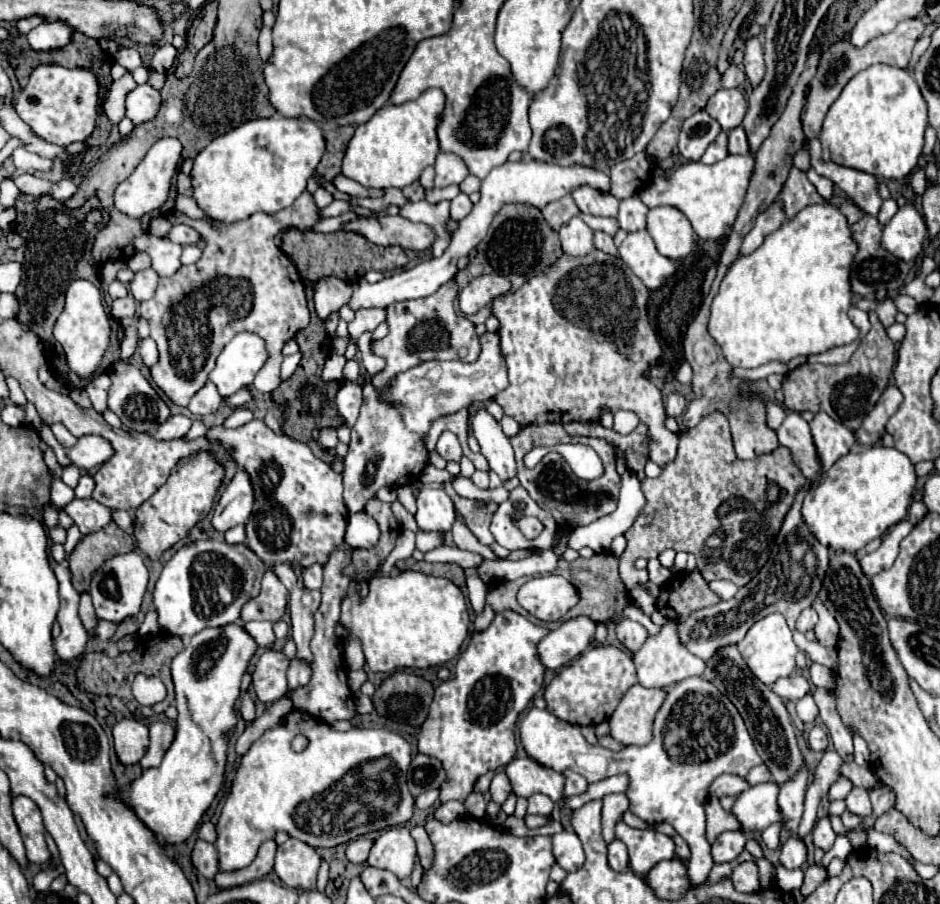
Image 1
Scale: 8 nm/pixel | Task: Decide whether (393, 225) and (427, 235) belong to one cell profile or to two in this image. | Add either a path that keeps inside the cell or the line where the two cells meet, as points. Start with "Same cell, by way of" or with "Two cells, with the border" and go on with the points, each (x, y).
Same cell, by way of (411, 231)

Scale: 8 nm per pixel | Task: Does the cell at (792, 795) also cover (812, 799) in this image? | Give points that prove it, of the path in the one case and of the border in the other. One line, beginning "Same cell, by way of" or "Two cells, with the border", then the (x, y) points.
Two cells, with the border (795, 833), (798, 830), (801, 821), (801, 816), (803, 815), (804, 799), (806, 789), (808, 788), (808, 783)

